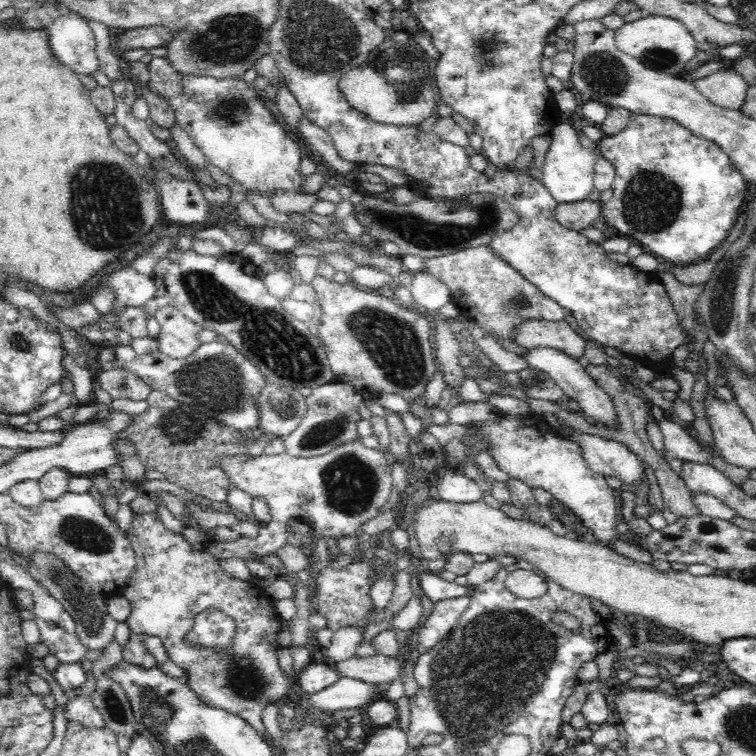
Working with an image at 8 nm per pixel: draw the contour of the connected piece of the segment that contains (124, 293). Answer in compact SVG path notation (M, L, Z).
M132 265L112 271L107 280L116 291L117 302L124 307L142 307L156 296L156 286L150 276L136 271Z

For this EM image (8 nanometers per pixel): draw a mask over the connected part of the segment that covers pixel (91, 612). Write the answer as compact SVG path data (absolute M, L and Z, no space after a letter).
M35 553L28 561L28 571L74 618L78 639L87 650L104 650L113 641L118 622L108 613L105 594L92 592L87 582L67 569L56 555Z

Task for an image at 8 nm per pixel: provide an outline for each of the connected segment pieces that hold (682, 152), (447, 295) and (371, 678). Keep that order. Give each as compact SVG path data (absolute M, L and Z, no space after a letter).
M631 113L626 126L612 136L603 136L597 145L596 152L615 168L615 179L611 188L613 196L605 203L602 203L601 216L605 218L611 233L632 236L643 244L645 252L652 252L660 260L668 261L672 264L685 265L703 261L718 246L725 246L725 239L738 220L738 216L744 212L747 201L744 200L746 194L747 180L738 172L730 161L729 155L716 143L709 139L699 138L692 131L682 126L677 119L664 119L648 114Z
M424 270L413 273L412 276L410 289L417 306L422 306L433 313L451 301L453 295L450 293L450 288L432 273Z
M382 654L370 658L358 658L353 655L334 664L334 668L342 677L355 678L371 685L391 683L402 678L402 663Z

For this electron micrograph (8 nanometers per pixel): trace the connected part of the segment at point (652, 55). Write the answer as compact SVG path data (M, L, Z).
M646 15L640 20L625 23L615 31L615 44L621 52L638 59L647 68L656 72L670 73L674 77L684 76L684 66L694 58L697 50L696 40L682 22L661 15Z

